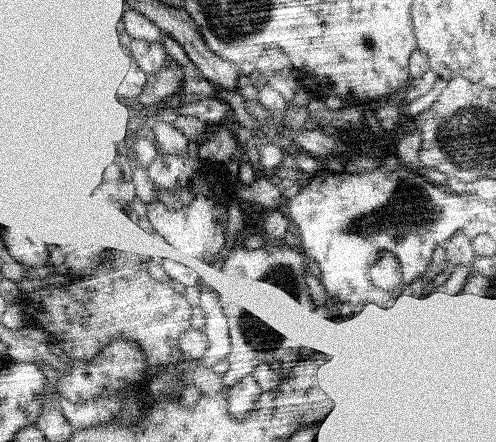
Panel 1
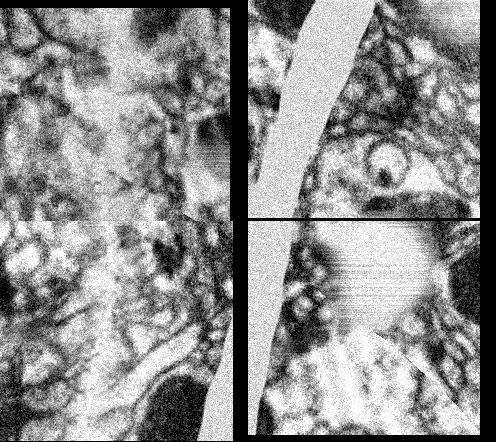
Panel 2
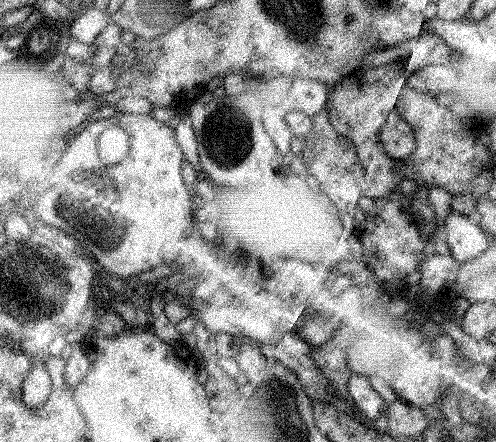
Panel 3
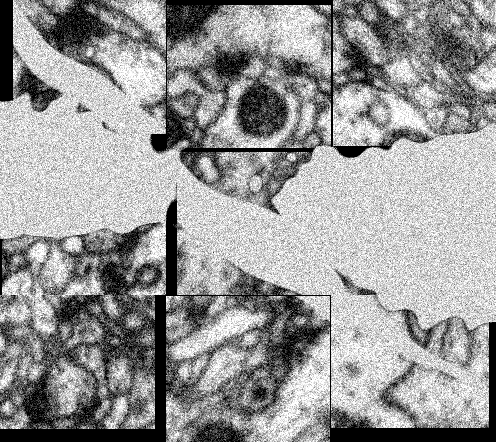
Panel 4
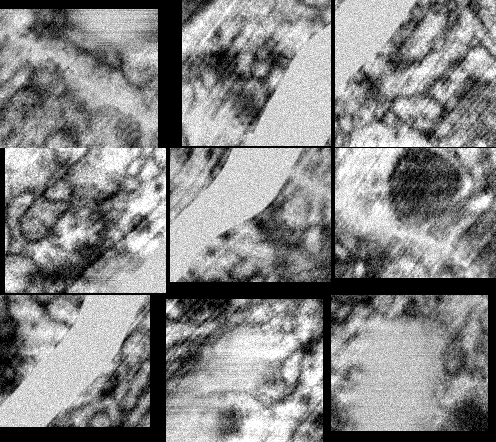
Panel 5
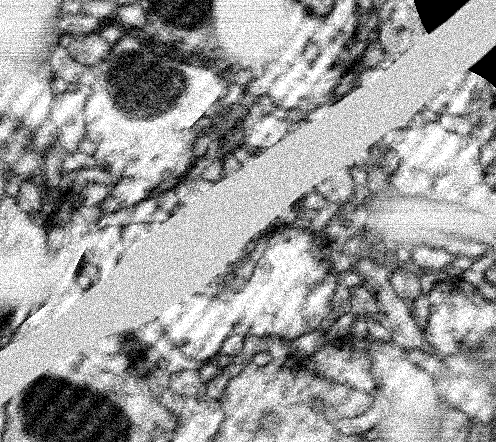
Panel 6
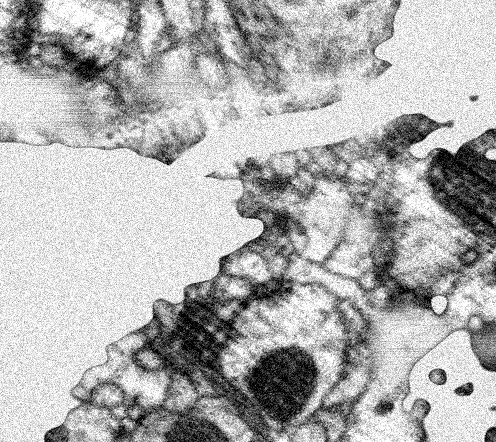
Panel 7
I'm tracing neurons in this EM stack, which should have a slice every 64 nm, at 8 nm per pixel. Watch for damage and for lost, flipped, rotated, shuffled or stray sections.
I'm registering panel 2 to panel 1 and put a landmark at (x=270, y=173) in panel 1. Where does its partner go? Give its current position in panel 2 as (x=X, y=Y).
(x=218, y=248)

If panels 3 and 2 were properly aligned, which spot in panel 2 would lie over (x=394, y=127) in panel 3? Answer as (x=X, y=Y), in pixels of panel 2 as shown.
(x=52, y=128)

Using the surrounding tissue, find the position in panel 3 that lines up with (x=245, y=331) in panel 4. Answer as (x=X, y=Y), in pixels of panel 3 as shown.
(x=232, y=330)

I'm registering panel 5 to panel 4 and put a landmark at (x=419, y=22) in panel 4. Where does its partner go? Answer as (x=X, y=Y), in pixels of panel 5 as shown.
(x=443, y=48)

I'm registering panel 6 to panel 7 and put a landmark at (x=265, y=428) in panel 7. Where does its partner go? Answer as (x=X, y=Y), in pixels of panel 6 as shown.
(x=137, y=48)

